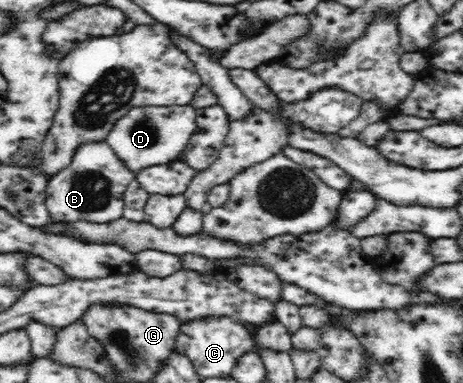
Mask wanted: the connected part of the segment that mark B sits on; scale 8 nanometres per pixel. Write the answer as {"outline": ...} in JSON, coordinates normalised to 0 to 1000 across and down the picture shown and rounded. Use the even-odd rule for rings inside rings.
{"outline":[[[229,368],[184,371],[166,386],[147,439],[119,454],[102,480],[97,540],[110,580],[149,582],[188,577],[231,582],[266,567],[266,504],[294,467],[270,428],[257,418]]]}

